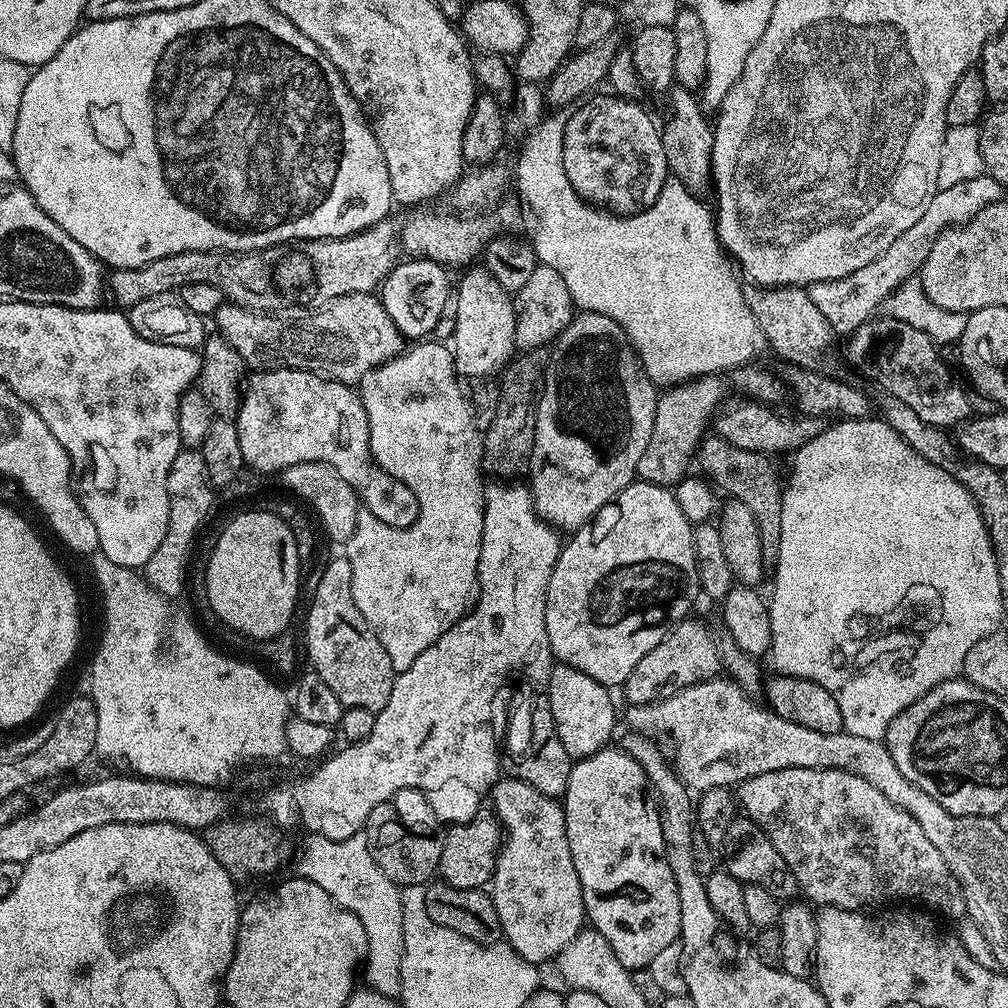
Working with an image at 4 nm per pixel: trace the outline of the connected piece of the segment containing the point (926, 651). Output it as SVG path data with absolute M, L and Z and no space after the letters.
M882 418L841 419L829 423L818 438L797 448L794 458L796 461L792 464L788 484L783 485L781 542L774 565L776 577L772 580L772 600L770 596L767 601L772 664L779 675L806 678L818 682L818 686L826 686L826 690L834 694L838 710L842 710L845 732L858 734L861 738L884 740L890 722L894 722L906 706L918 702L918 698L934 686L959 677L971 648L1001 627L1000 622L1005 616L995 550L983 514L971 493L947 467L933 467L931 462L924 460L922 454L912 449Z

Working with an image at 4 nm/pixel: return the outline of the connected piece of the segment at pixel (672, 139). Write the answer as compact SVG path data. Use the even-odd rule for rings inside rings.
M673 87L667 93L668 117L660 128L662 150L666 150L666 162L669 173L680 180L690 191L703 193L703 188L709 187L713 179L712 172L712 133L713 125L704 117L705 111L695 95L689 89Z

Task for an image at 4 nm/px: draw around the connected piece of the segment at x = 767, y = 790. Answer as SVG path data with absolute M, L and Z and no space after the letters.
M794 767L786 770L774 770L770 774L758 774L754 778L742 781L738 785L738 804L743 811L744 808L748 811L745 812L747 819L753 820L755 824L760 825L768 833L768 837L774 842L778 854L782 854L786 866L794 874L797 889L803 895L805 892L809 896L805 897L813 905L868 910L871 909L871 904L884 904L887 900L916 900L920 896L921 902L925 904L923 907L925 909L933 908L933 910L928 909L933 913L941 912L944 916L963 917L965 915L964 891L960 889L955 874L946 866L946 858L942 858L938 846L934 846L934 842L930 842L930 838L926 838L926 830L922 830L920 823L907 810L898 807L894 802L890 802L890 798L886 798L886 794L882 794L882 790L878 790L870 782L866 782L866 778L855 776L849 771L841 770L841 768Z

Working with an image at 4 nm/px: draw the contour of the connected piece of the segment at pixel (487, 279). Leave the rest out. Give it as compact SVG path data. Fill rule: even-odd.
M476 266L465 271L464 277L460 280L460 285L454 288L454 306L456 302L456 344L454 343L454 359L456 371L461 377L464 376L488 376L491 372L499 373L513 359L517 351L516 335L514 326L516 325L516 315L512 305L512 296L483 267Z

